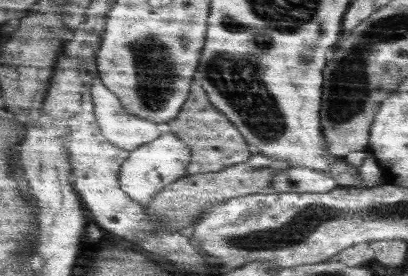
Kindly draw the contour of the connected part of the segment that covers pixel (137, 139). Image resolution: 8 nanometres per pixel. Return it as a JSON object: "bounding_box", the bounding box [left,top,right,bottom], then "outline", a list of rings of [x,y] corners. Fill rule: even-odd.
{"bounding_box":[91,72,162,152],"outline":[[[98,72],[98,78],[92,81],[91,95],[96,106],[94,116],[106,140],[131,152],[159,138],[162,132],[156,123],[122,112],[117,96],[104,86],[99,76]]]}

